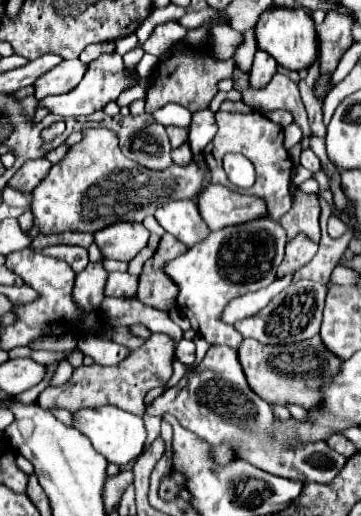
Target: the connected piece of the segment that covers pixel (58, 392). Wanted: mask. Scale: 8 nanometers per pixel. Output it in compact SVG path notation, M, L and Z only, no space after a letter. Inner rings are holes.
M162 333L152 335L148 341L144 341L142 347L130 351L130 355L112 367L102 365L80 365L74 369L72 377L60 385L60 387L48 387L44 393L40 393L38 403L44 409L52 407L64 407L74 413L74 409L84 407L102 407L102 405L116 405L128 413L134 413L138 417L144 415L144 397L154 387L164 387L166 381L172 375L172 361L174 361L174 341L164 337Z

